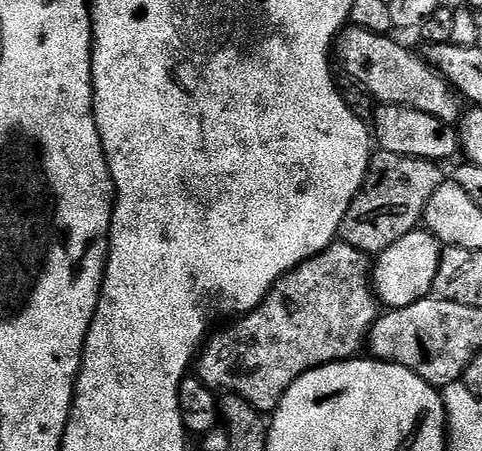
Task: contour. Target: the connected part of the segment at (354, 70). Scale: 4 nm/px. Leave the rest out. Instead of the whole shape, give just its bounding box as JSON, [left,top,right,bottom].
[332,25,464,125]

